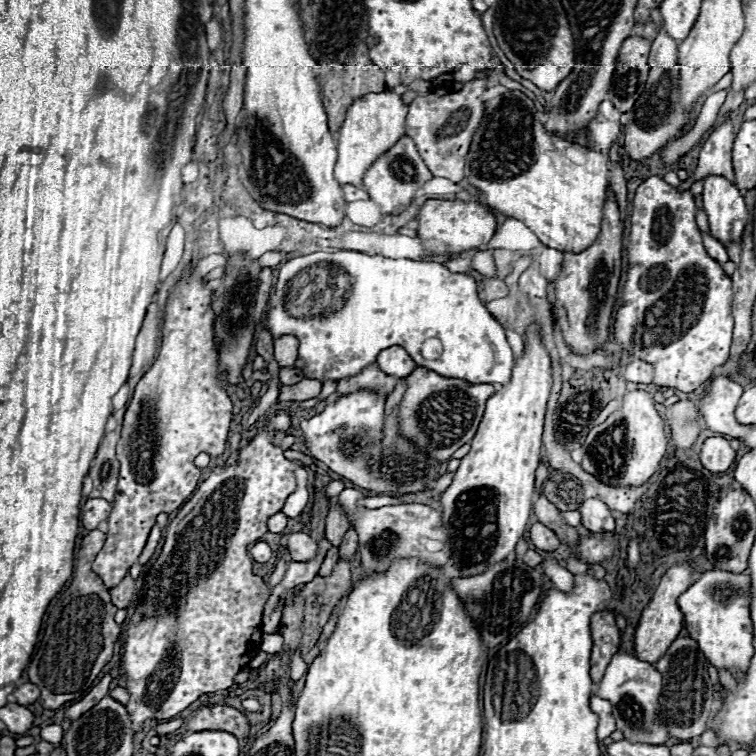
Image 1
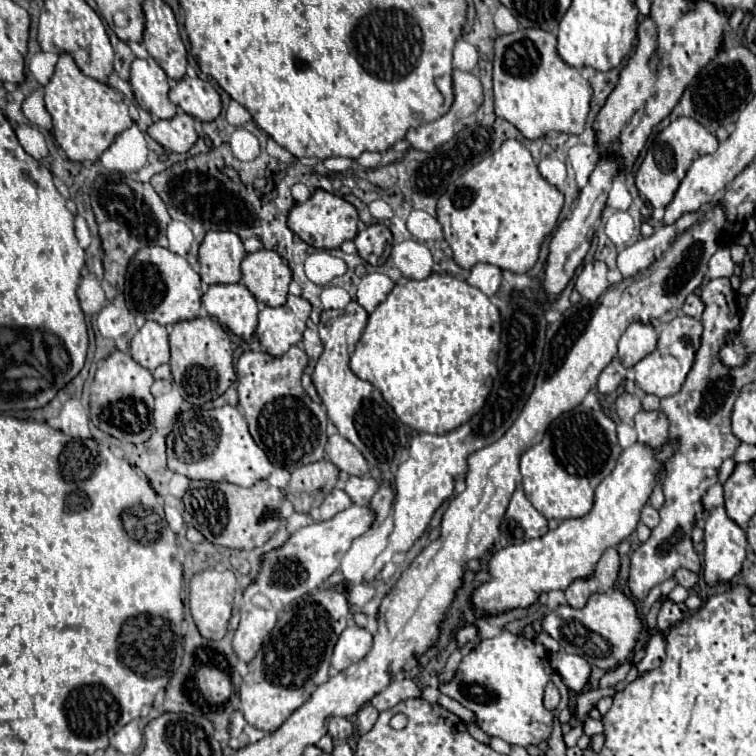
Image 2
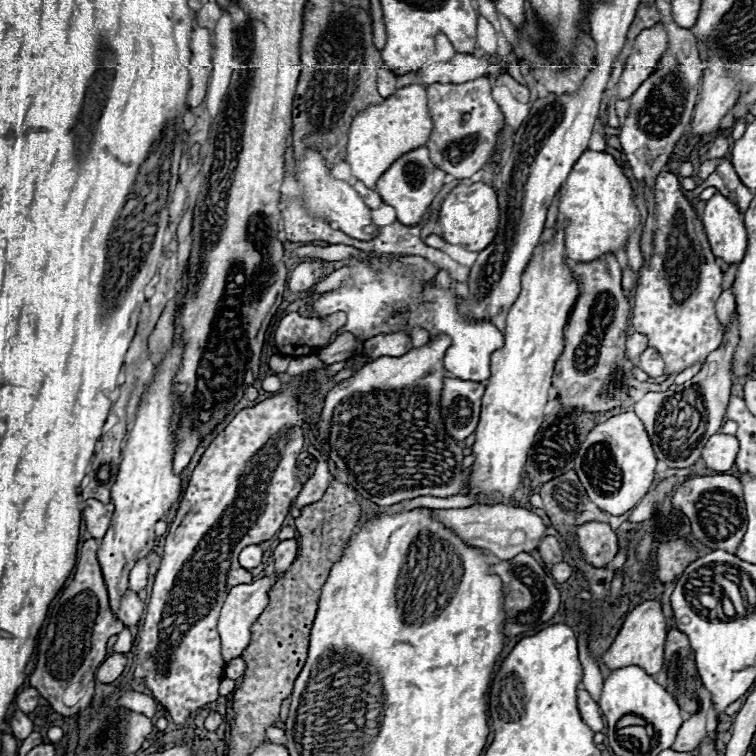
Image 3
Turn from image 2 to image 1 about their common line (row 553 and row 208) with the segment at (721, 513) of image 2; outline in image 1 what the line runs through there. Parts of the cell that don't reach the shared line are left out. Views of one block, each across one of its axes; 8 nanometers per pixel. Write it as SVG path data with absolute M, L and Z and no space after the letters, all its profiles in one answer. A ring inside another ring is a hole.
M710 174L704 178L702 198L704 210L708 214L710 234L724 246L728 246L730 242L740 242L750 214L738 188L724 176Z

